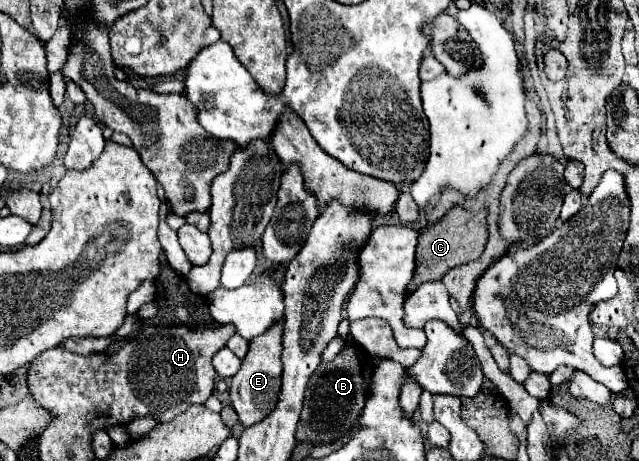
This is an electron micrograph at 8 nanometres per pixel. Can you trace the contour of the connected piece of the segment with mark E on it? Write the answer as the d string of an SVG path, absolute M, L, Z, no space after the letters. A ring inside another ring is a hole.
M276 322L276 326L272 326L272 330L266 330L264 334L250 340L248 354L244 356L238 374L230 380L232 408L236 410L240 422L246 428L260 422L264 416L268 416L278 402L280 384L282 384L280 352L282 352L282 322Z

